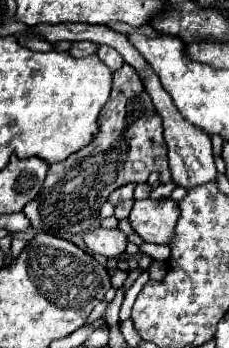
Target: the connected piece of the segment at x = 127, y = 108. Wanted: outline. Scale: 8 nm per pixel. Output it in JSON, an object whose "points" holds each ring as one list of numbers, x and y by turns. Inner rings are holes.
{"points":[[123,63,123,67,113,73,113,91,99,117,99,137,75,155,69,155,63,163,49,165,41,193,27,203,23,213,37,231,69,239,83,247,81,237,97,225,99,209,109,199,111,191,125,183,147,183,153,171,161,173,161,183,171,181,161,117,139,73]]}

